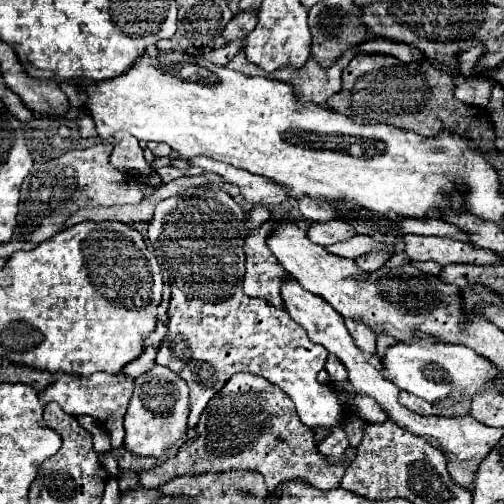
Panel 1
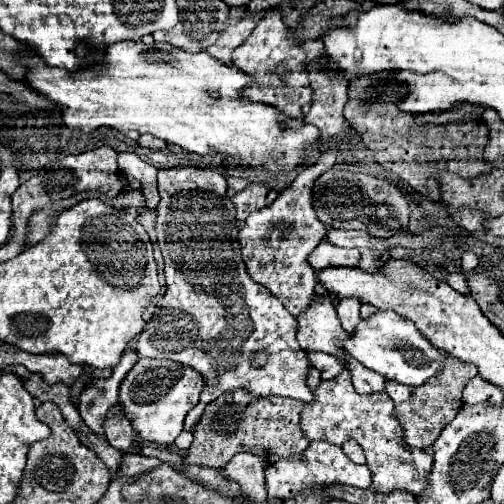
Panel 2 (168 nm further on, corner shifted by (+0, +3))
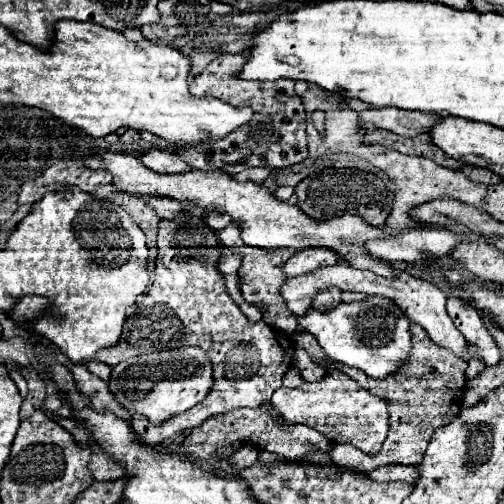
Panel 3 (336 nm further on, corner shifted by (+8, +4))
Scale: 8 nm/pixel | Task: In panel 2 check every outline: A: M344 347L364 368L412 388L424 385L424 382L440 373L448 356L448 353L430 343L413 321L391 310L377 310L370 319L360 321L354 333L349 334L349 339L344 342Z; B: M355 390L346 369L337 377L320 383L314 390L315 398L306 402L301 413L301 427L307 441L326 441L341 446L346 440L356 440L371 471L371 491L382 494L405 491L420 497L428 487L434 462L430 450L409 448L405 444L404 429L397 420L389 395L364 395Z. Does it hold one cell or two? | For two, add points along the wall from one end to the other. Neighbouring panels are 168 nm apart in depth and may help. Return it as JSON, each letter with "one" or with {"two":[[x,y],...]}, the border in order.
{"A":"one","B":"one"}

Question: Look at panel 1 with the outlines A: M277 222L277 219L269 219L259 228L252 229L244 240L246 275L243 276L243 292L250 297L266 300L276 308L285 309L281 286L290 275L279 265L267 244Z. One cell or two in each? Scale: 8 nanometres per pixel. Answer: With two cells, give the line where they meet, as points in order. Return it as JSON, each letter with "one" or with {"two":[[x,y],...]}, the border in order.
{"A":"one"}

